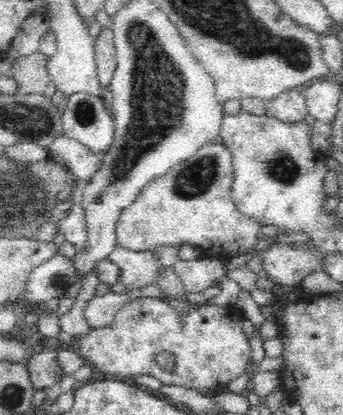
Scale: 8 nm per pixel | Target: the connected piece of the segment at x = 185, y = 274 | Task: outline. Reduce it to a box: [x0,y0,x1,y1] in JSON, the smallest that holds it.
[172,255,228,294]

